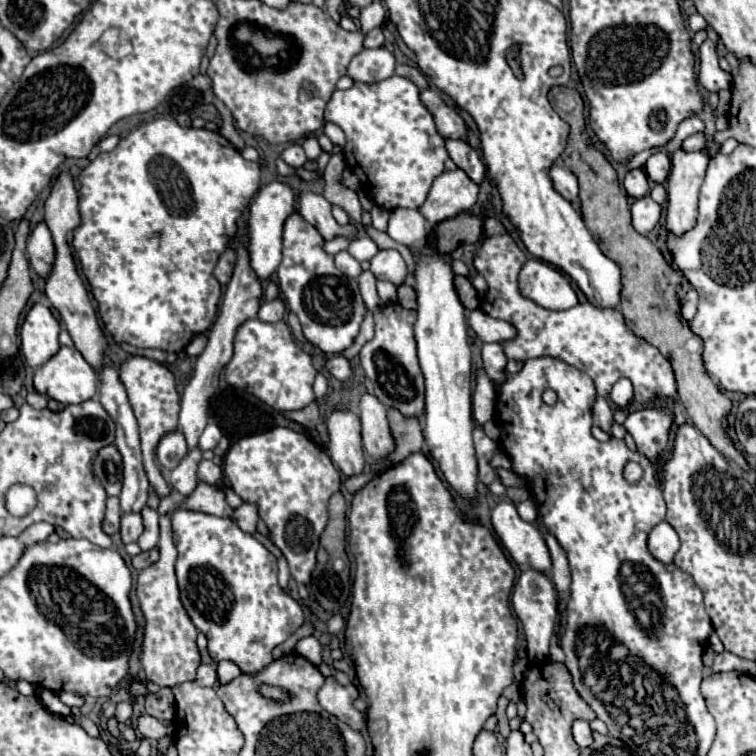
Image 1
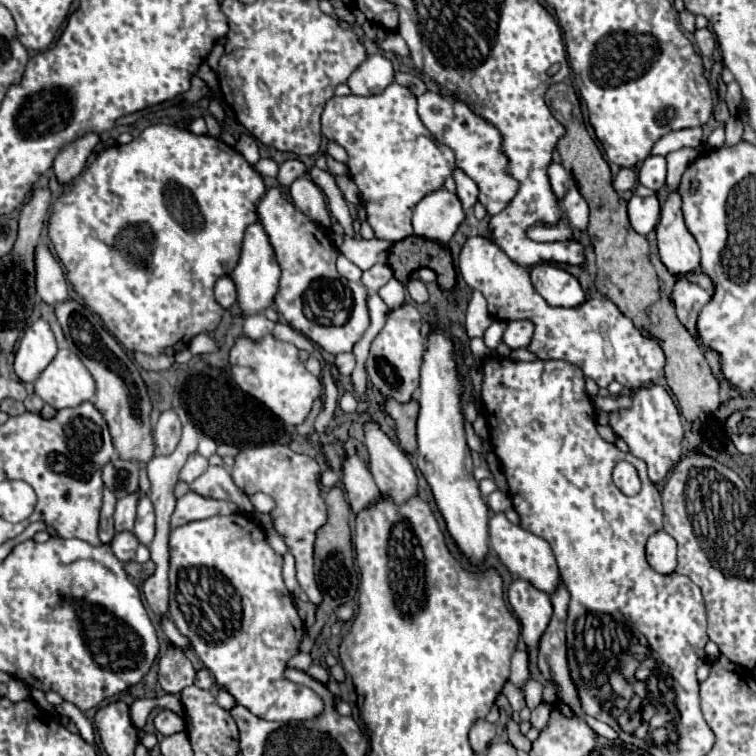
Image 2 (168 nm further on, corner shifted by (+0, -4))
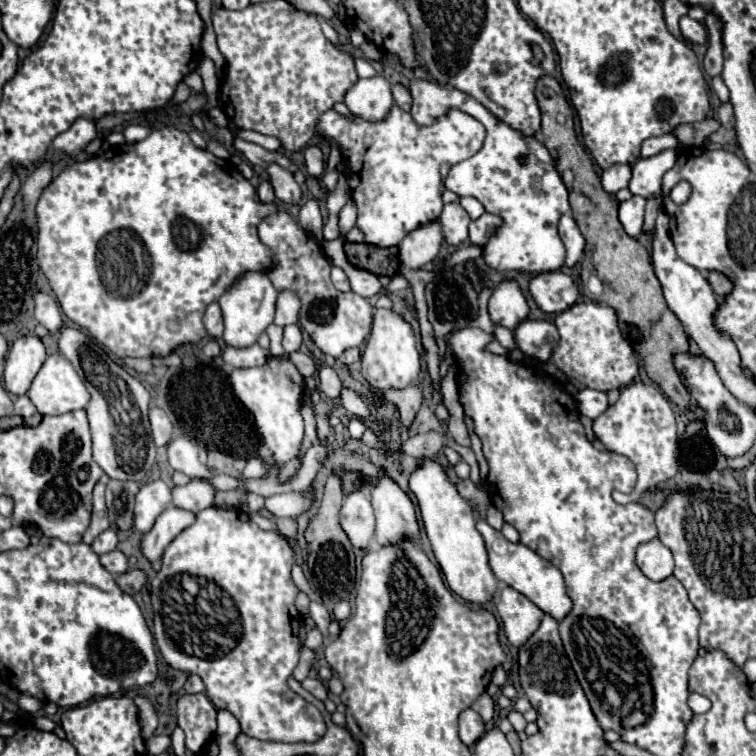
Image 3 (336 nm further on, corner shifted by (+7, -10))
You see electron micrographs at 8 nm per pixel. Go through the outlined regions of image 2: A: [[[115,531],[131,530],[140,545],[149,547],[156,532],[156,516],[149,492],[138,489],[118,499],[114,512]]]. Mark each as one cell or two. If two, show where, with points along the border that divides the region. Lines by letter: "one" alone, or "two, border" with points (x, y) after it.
A: two, border (143, 492), (136, 505), (132, 531)

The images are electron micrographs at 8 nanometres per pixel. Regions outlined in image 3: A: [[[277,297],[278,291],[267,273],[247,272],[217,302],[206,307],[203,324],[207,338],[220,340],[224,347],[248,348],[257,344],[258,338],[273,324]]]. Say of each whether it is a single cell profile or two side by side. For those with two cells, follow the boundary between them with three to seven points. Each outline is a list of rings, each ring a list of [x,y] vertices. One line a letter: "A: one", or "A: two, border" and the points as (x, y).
A: two, border (217, 302), (223, 323), (220, 339)

